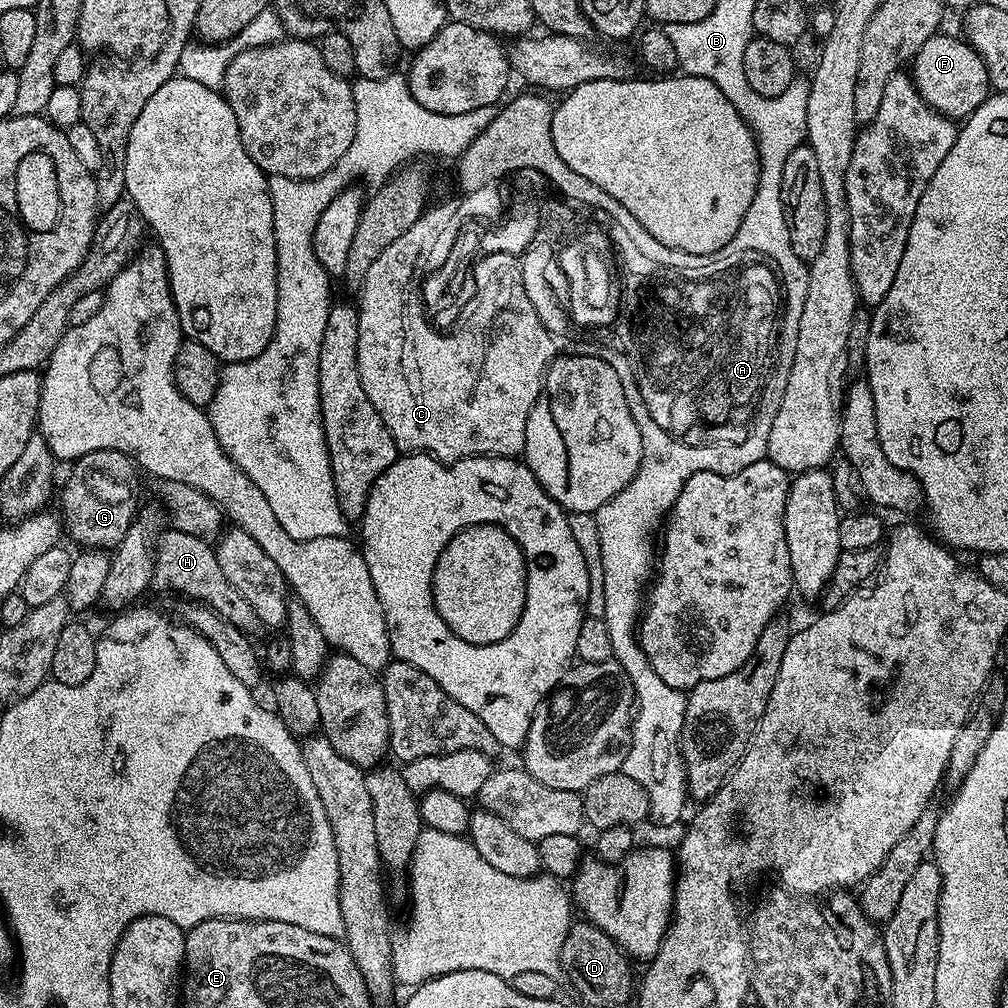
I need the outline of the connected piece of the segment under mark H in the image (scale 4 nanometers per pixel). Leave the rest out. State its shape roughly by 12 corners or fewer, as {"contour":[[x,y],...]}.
{"contour":[[203,536],[156,542],[152,583],[212,608],[244,633],[261,631]]}

